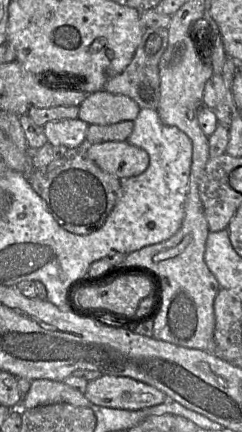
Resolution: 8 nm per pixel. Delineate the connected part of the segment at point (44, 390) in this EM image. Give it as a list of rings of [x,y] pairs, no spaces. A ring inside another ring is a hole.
[[[37,379],[31,381],[31,388],[23,397],[18,408],[31,409],[37,406],[47,406],[58,403],[89,408],[92,404],[85,397],[84,393],[68,386],[64,382]]]

